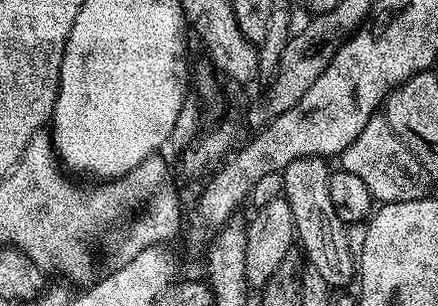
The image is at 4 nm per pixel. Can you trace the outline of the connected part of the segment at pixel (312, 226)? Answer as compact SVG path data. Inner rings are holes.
M305 155L292 161L281 171L283 179L282 195L288 201L294 218L297 242L308 260L309 266L324 277L331 289L346 287L356 279L356 256L349 252L348 224L336 217L330 192L331 164L320 155Z

